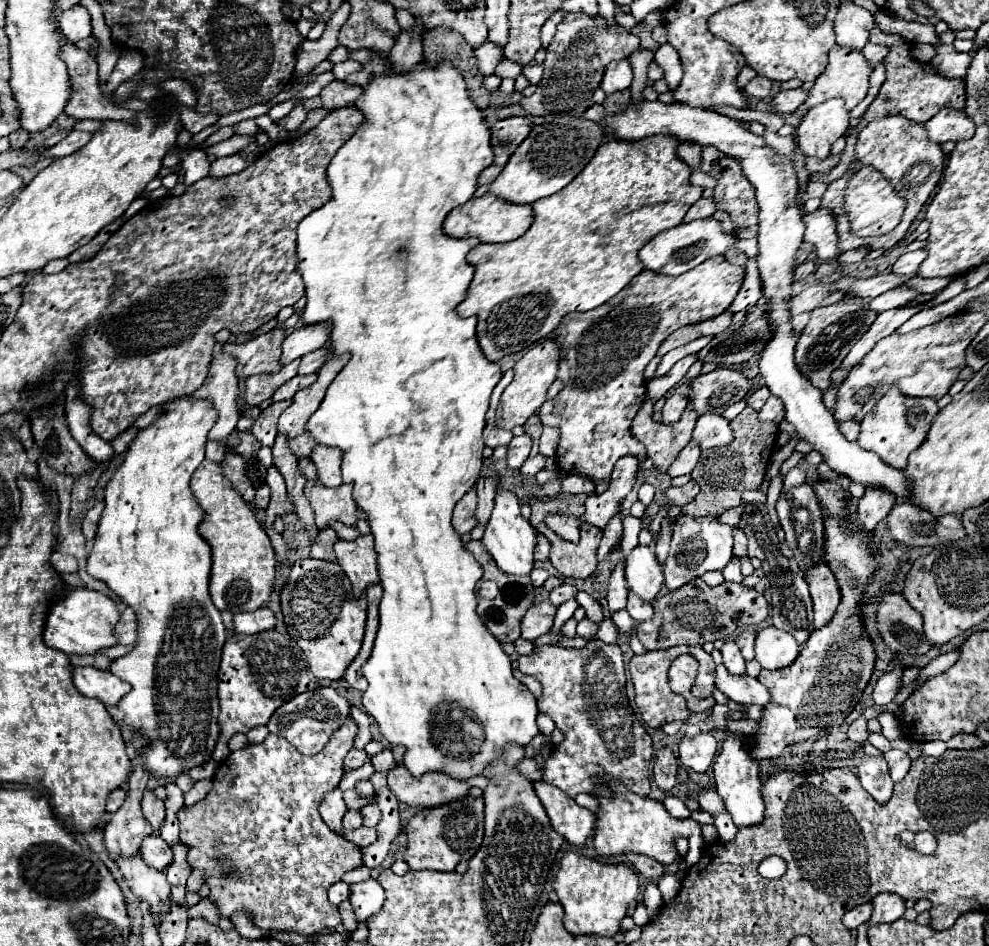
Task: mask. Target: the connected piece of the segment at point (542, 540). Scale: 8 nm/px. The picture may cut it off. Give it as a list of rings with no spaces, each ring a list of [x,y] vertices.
[[[537,533],[537,545],[535,545],[535,559],[545,561],[549,557],[549,541],[545,535]]]

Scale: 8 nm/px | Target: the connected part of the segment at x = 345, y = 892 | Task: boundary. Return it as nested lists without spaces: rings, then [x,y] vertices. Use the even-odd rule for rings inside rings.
[[[343,881],[335,883],[335,885],[329,889],[329,901],[331,901],[333,905],[339,905],[339,903],[347,901],[347,897],[349,897],[349,885],[343,883]]]

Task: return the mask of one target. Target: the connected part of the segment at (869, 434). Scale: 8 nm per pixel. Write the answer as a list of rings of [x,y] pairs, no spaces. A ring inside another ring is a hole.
[[[897,389],[887,391],[887,395],[881,397],[879,403],[871,409],[871,413],[861,421],[861,435],[857,443],[867,451],[877,453],[879,459],[885,461],[887,465],[895,469],[905,469],[909,455],[915,449],[919,449],[921,443],[925,441],[937,411],[939,407],[937,407],[937,401],[933,399],[907,397],[907,395],[901,395],[901,391]]]

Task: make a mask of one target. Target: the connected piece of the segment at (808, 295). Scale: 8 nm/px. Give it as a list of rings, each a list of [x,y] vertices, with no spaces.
[[[819,283],[819,285],[811,285],[811,287],[807,287],[805,291],[801,291],[799,295],[795,295],[789,303],[789,315],[791,317],[795,317],[795,315],[799,315],[799,313],[811,313],[813,309],[817,309],[817,307],[821,307],[821,305],[827,305],[827,297],[829,297],[829,303],[835,299],[833,295],[831,295],[831,285],[827,283]]]

